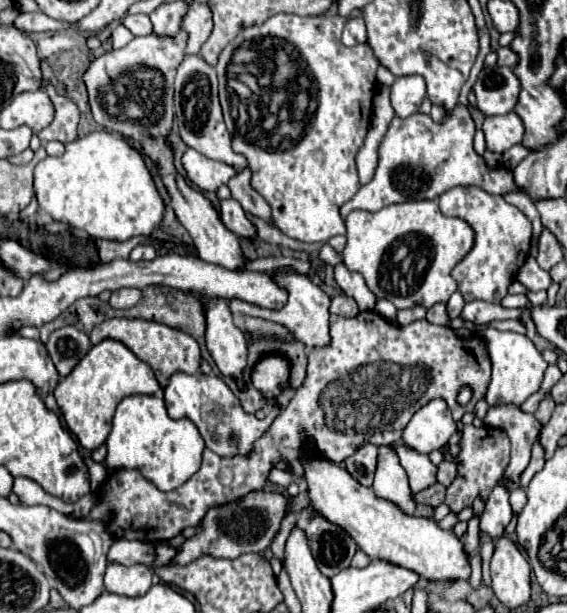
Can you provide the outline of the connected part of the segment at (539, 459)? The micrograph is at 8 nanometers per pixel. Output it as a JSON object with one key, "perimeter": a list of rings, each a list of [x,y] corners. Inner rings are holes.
{"perimeter":[[[537,436],[531,454],[533,454],[533,456],[531,456],[531,464],[529,464],[529,468],[525,470],[525,476],[521,476],[521,486],[523,486],[523,488],[529,484],[529,480],[533,478],[533,474],[537,474],[537,472],[543,468],[543,464],[545,464],[545,450],[543,450],[543,446],[541,446],[541,436]]]}

